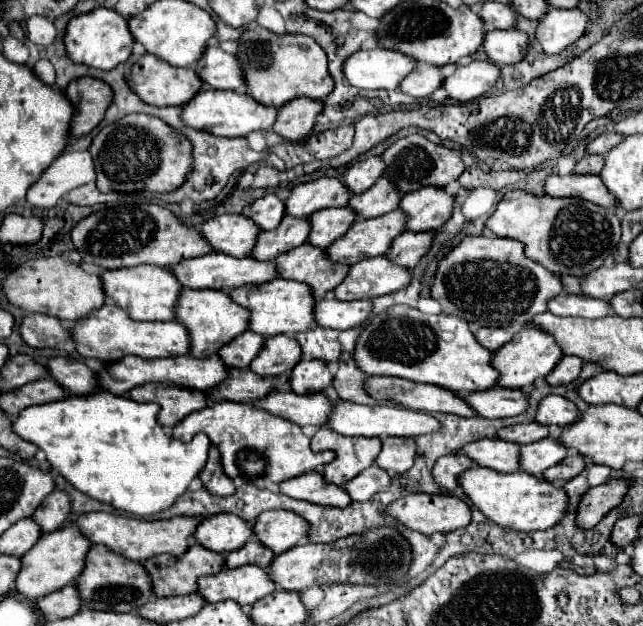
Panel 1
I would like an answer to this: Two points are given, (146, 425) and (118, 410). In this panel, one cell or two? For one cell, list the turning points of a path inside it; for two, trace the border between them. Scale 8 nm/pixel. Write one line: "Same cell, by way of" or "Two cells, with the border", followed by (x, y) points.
Same cell, by way of (127, 421)

